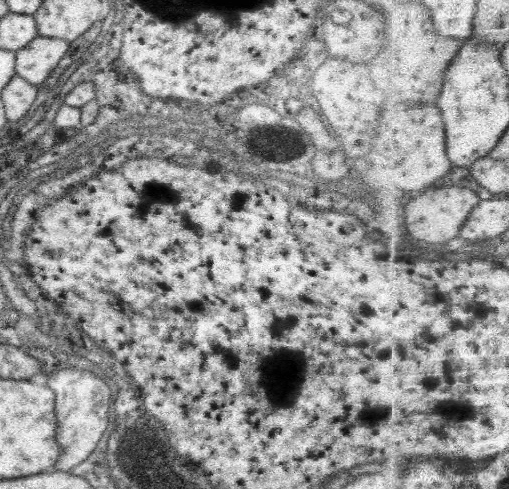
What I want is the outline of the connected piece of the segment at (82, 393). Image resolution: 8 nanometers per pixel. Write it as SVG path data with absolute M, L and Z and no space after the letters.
M61 369L61 371L51 374L44 382L56 395L54 405L58 423L56 442L60 447L60 454L54 466L43 472L69 472L91 455L91 451L99 443L105 427L109 425L107 413L111 407L111 389L93 373L81 371L81 369Z

